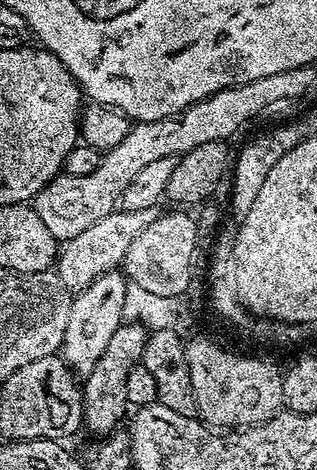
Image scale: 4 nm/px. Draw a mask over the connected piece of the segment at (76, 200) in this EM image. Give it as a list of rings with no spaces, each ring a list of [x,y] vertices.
[[[259,79],[220,90],[170,119],[133,124],[125,140],[105,152],[92,173],[79,177],[63,173],[56,175],[38,192],[32,200],[32,206],[57,242],[68,242],[117,210],[126,188],[147,165],[163,157],[178,159],[191,149],[212,141],[230,141],[261,114],[270,120],[276,118],[278,106],[279,103],[272,103],[272,99],[264,99]]]

